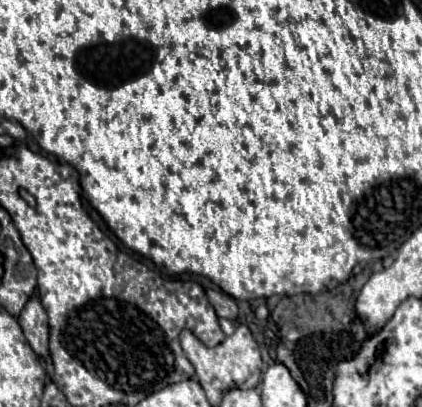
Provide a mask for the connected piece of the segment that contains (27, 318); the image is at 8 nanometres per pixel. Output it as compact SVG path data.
M36 295L28 299L24 309L18 315L18 323L36 353L42 357L48 355L48 315Z

